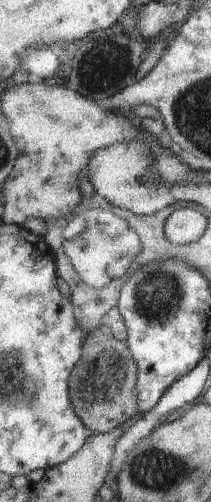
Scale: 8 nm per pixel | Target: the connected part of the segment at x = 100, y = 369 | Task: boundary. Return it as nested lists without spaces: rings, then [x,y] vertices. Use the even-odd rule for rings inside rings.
[[[107,324],[89,332],[83,356],[71,372],[70,396],[76,413],[91,434],[110,433],[139,412],[139,370],[127,342],[115,338]]]

